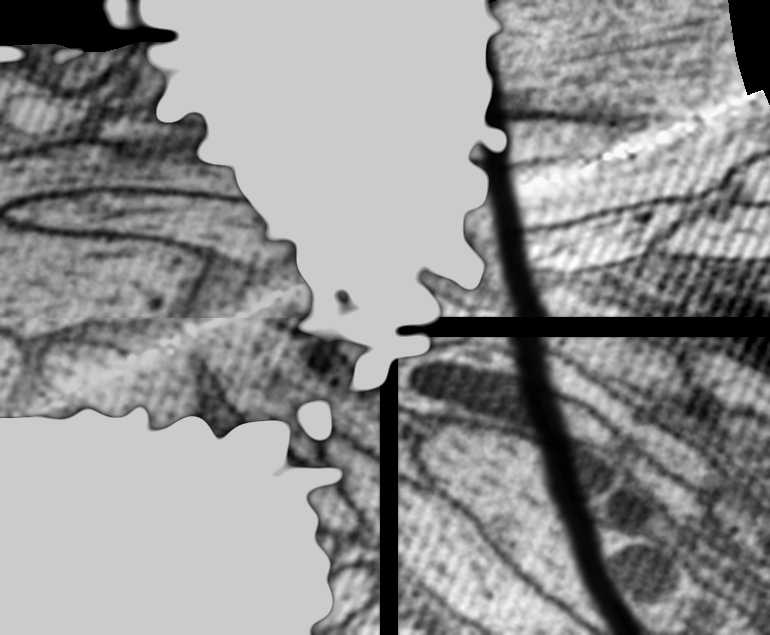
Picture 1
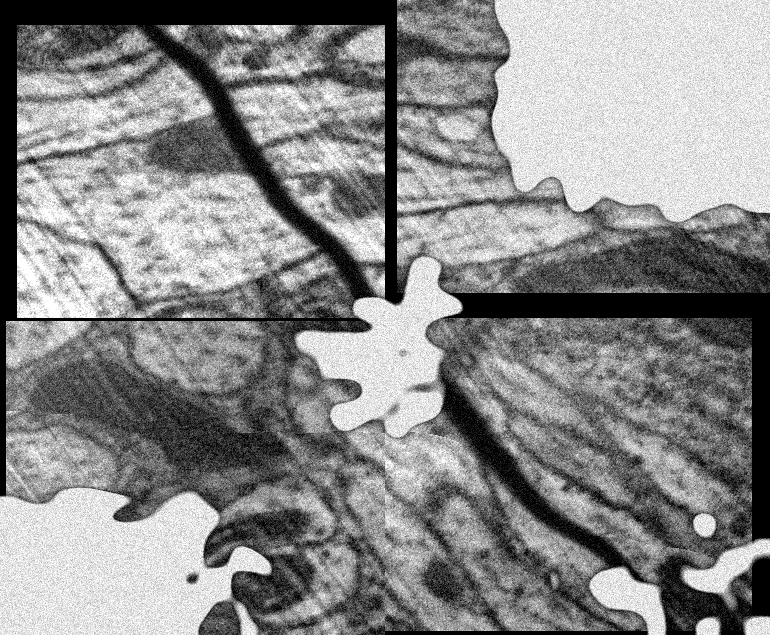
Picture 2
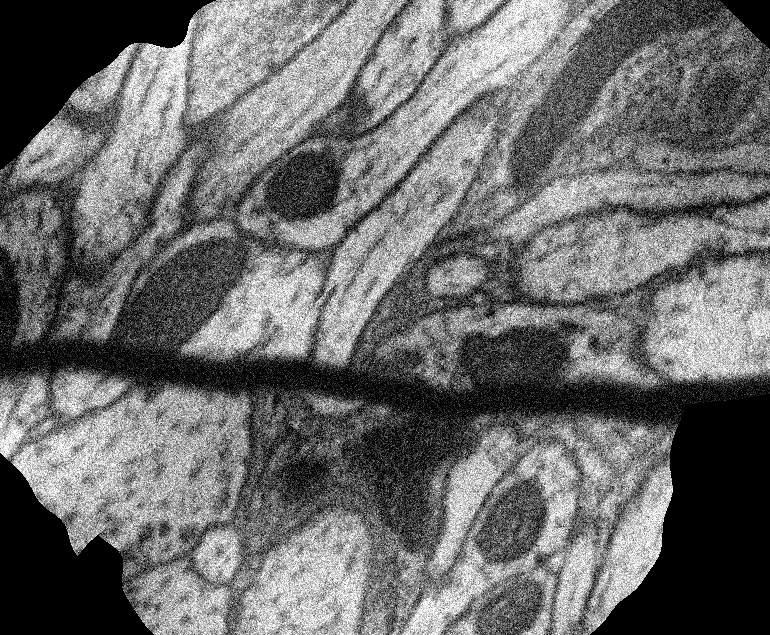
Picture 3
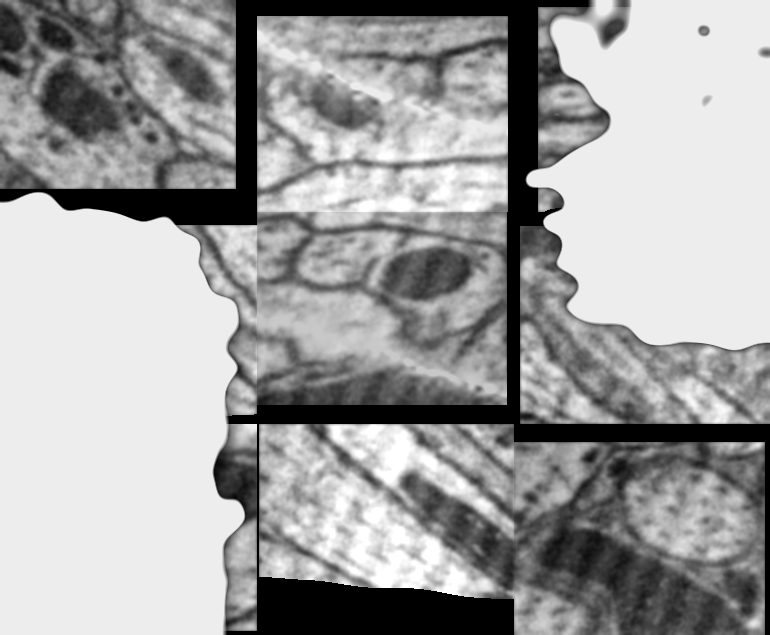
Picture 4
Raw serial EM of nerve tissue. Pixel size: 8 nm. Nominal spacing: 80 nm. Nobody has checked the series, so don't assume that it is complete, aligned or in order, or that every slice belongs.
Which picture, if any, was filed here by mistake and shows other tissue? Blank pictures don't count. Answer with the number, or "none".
none

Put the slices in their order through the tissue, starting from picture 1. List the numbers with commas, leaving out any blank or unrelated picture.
1, 2, 4, 3

